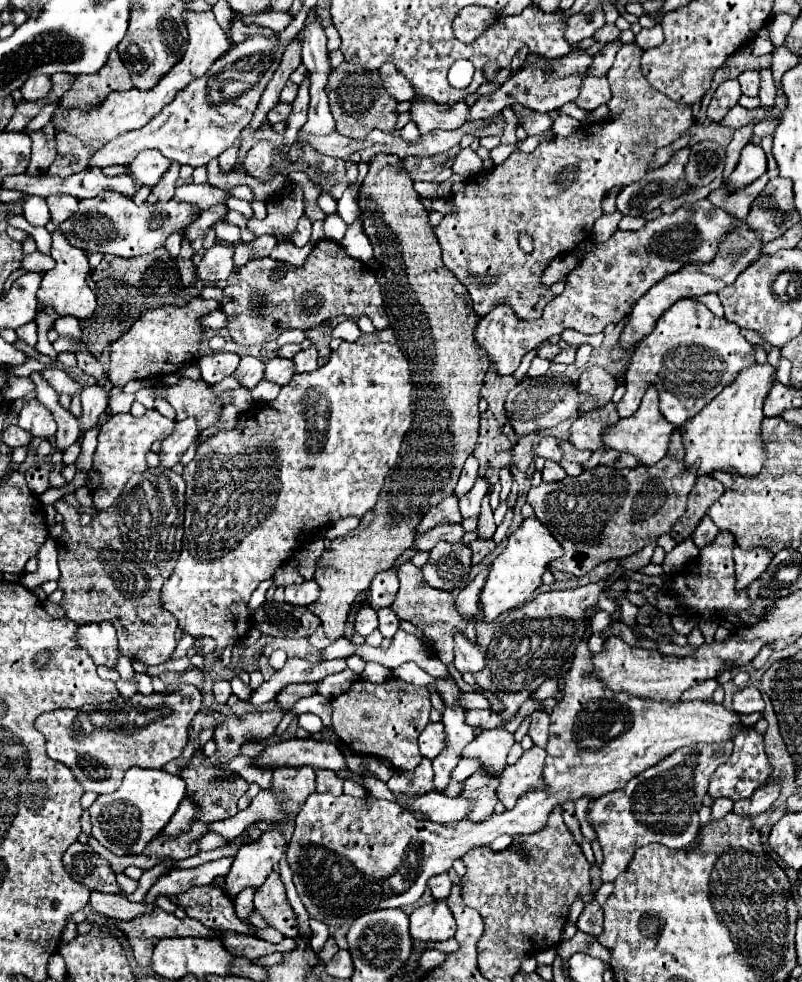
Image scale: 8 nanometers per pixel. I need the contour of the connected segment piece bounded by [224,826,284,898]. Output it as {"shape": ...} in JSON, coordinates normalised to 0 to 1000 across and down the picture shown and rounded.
{"shape":[[[349,841],[339,847],[329,847],[324,855],[317,859],[307,859],[297,866],[294,876],[289,880],[289,886],[279,892],[282,896],[282,912],[292,914],[302,906],[314,904],[322,906],[332,892],[339,888],[342,880],[354,870],[354,851],[349,847]]]}

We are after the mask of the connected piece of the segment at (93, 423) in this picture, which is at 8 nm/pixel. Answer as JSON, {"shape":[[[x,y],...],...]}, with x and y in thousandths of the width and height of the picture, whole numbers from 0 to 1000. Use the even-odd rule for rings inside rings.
{"shape":[[[117,391],[102,397],[100,407],[102,407],[102,424],[97,426],[97,432],[100,432],[100,440],[105,442],[107,438],[115,438],[122,434],[122,428],[135,413],[135,405],[130,395]]]}

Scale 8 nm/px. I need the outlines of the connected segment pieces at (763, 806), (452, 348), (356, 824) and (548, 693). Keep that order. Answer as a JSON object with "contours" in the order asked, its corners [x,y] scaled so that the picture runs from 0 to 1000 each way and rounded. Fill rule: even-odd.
{"contours":[[[[973,796],[953,798],[953,802],[945,802],[945,807],[940,807],[940,811],[935,811],[930,815],[918,815],[915,829],[940,833],[940,831],[955,827],[965,819],[970,809],[973,809]]],[[[479,157],[469,159],[461,165],[461,173],[449,191],[446,206],[451,214],[454,236],[466,253],[466,263],[474,267],[471,277],[476,281],[471,281],[471,289],[476,293],[479,312],[484,314],[481,318],[496,346],[494,350],[511,367],[511,383],[516,387],[516,428],[514,436],[509,438],[501,450],[494,475],[481,483],[481,491],[471,505],[471,513],[466,513],[464,521],[459,521],[451,527],[444,540],[414,550],[411,560],[404,560],[401,568],[397,570],[392,591],[399,597],[399,607],[384,619],[399,629],[404,646],[411,652],[421,652],[429,648],[429,637],[444,607],[459,601],[464,589],[474,580],[489,578],[494,568],[516,554],[519,536],[524,534],[526,525],[541,513],[546,513],[566,501],[579,470],[594,454],[599,428],[599,395],[603,391],[603,381],[611,375],[606,358],[591,348],[591,334],[596,330],[596,322],[589,316],[586,301],[581,293],[569,285],[569,281],[554,271],[549,248],[541,240],[539,230],[534,228],[534,216],[524,208],[524,200],[514,191],[514,183],[506,175],[499,173],[499,161]]],[[[723,654],[718,660],[718,668],[713,680],[706,686],[706,699],[701,713],[691,719],[686,745],[683,745],[683,760],[681,760],[681,776],[676,784],[678,802],[666,802],[656,807],[646,815],[638,825],[628,825],[626,829],[613,829],[601,837],[576,835],[569,841],[554,841],[536,835],[519,835],[506,823],[499,819],[474,815],[474,813],[439,813],[439,811],[414,811],[414,809],[387,809],[369,831],[369,845],[359,859],[359,878],[367,886],[367,900],[372,910],[384,927],[384,931],[394,937],[411,941],[429,941],[439,939],[441,935],[476,925],[501,925],[516,921],[536,892],[561,886],[569,874],[576,874],[584,866],[606,862],[623,849],[648,851],[648,849],[666,849],[681,841],[681,835],[691,821],[701,821],[703,817],[718,817],[721,813],[743,815],[756,811],[766,804],[781,800],[783,794],[800,788],[803,784],[823,778],[830,770],[843,766],[845,762],[860,758],[888,758],[888,756],[905,756],[915,752],[915,741],[928,741],[920,727],[905,723],[900,717],[890,715],[820,715],[805,713],[796,709],[786,709],[783,705],[761,705],[756,697],[746,697],[746,692],[736,692],[736,668],[731,654]]],[[[688,690],[683,695],[678,695],[671,703],[666,703],[666,713],[681,713],[681,711],[691,711],[696,705],[696,695]]]]}

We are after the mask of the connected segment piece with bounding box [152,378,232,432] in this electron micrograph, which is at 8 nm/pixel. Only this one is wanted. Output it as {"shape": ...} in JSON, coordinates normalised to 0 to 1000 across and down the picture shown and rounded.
{"shape":[[[224,385],[222,391],[212,393],[209,397],[192,395],[192,405],[204,405],[219,418],[219,428],[244,426],[247,436],[252,440],[267,433],[277,424],[277,415],[289,411],[287,399],[264,399],[254,387],[237,387]]]}

